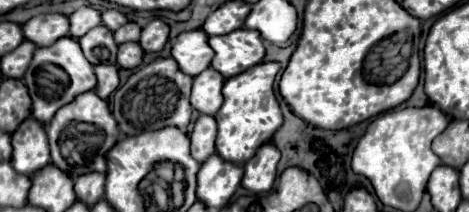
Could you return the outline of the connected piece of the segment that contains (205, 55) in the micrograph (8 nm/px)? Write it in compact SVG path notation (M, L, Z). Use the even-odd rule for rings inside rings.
M200 29L184 31L176 37L172 45L172 57L180 65L180 69L188 75L198 75L204 67L210 65L212 49L208 45L208 35Z

